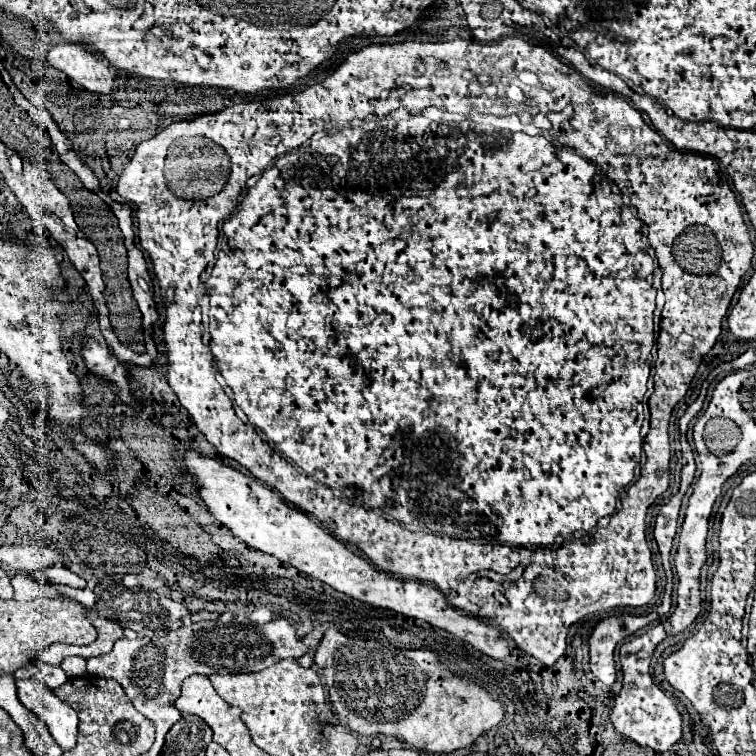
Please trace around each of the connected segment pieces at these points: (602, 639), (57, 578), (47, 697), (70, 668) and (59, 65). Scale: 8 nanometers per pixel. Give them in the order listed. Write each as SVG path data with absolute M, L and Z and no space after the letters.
M612 615L602 619L590 635L590 669L606 685L616 681L614 649L616 645L634 635L638 629L656 621L656 615Z
M52 567L52 569L40 571L40 573L24 573L24 575L36 579L42 585L68 585L68 587L74 587L74 589L84 589L88 585L82 577L74 575L66 567Z
M38 677L18 679L16 687L18 687L18 699L22 701L22 705L46 721L56 743L64 751L70 751L70 747L74 749L76 731L78 731L76 711L64 701L60 701L52 689L40 683Z
M66 657L60 667L66 671L68 677L82 677L86 675L86 659L82 657Z
M76 45L66 47L52 47L48 53L48 61L54 69L66 73L84 89L108 95L114 85L114 75L110 71L108 61L98 59L92 51Z

